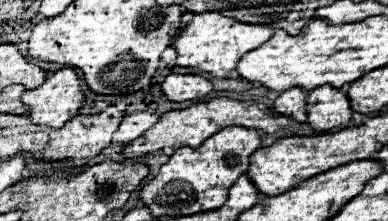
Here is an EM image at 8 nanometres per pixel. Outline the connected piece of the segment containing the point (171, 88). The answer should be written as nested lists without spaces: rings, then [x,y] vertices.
[[[170,73],[162,83],[162,91],[170,101],[196,101],[212,91],[212,83],[202,75]]]

